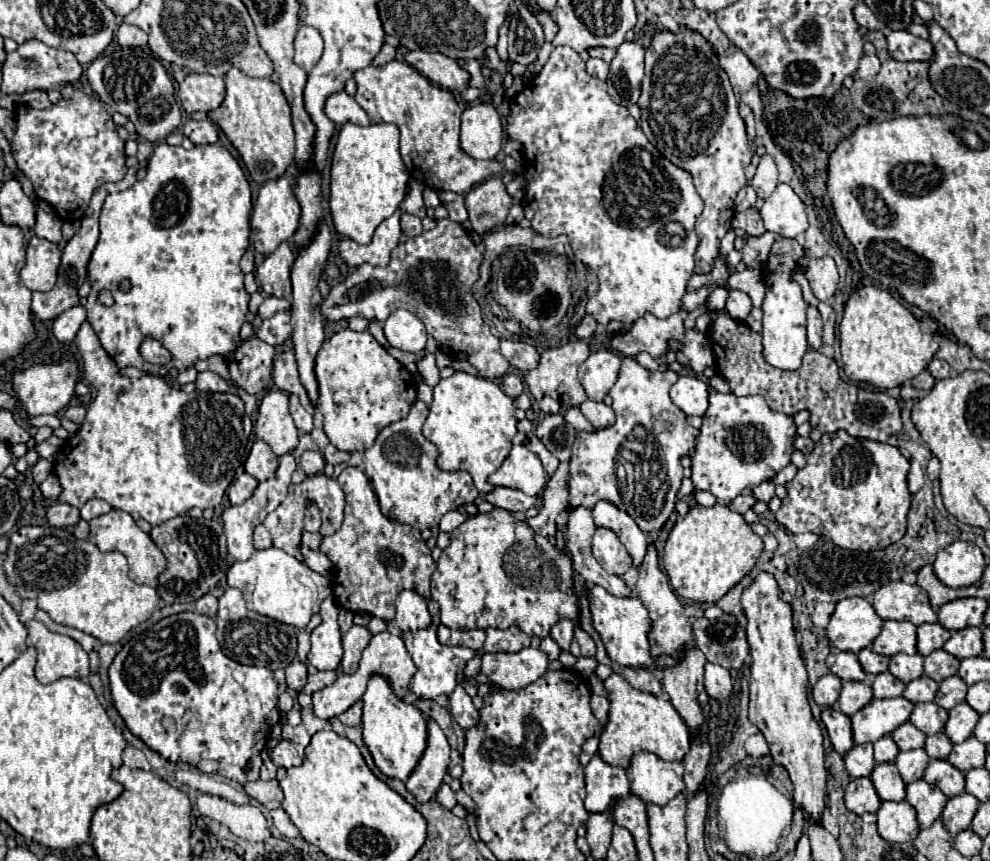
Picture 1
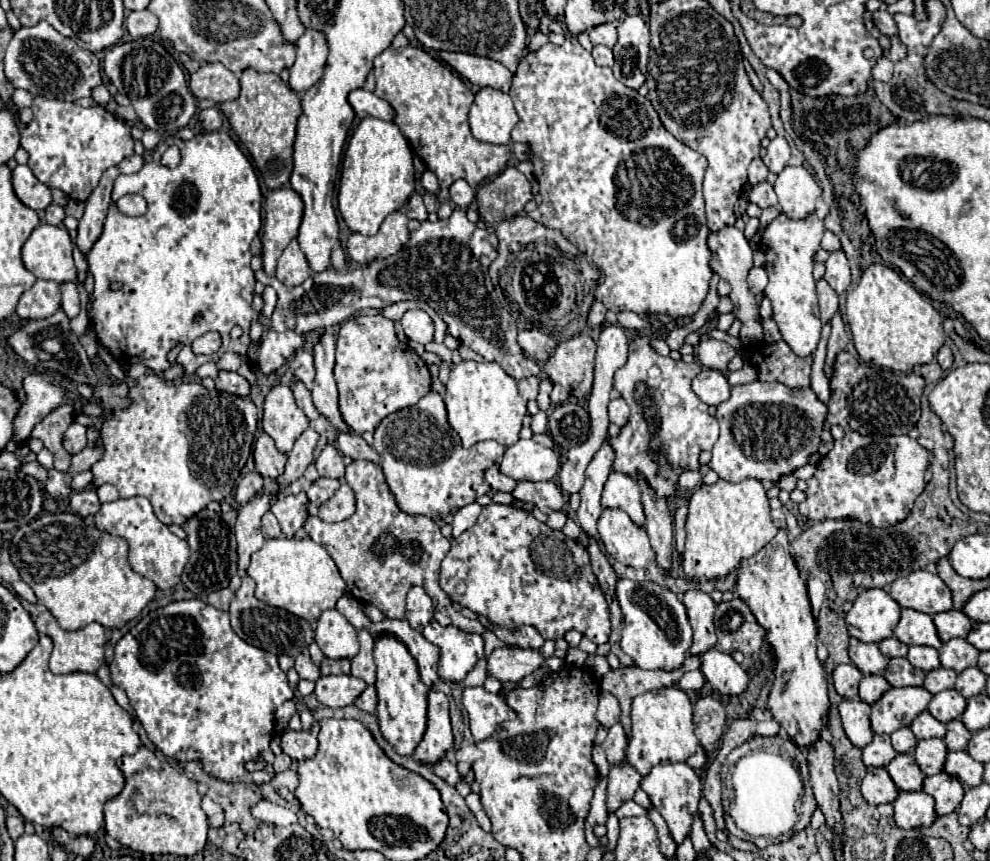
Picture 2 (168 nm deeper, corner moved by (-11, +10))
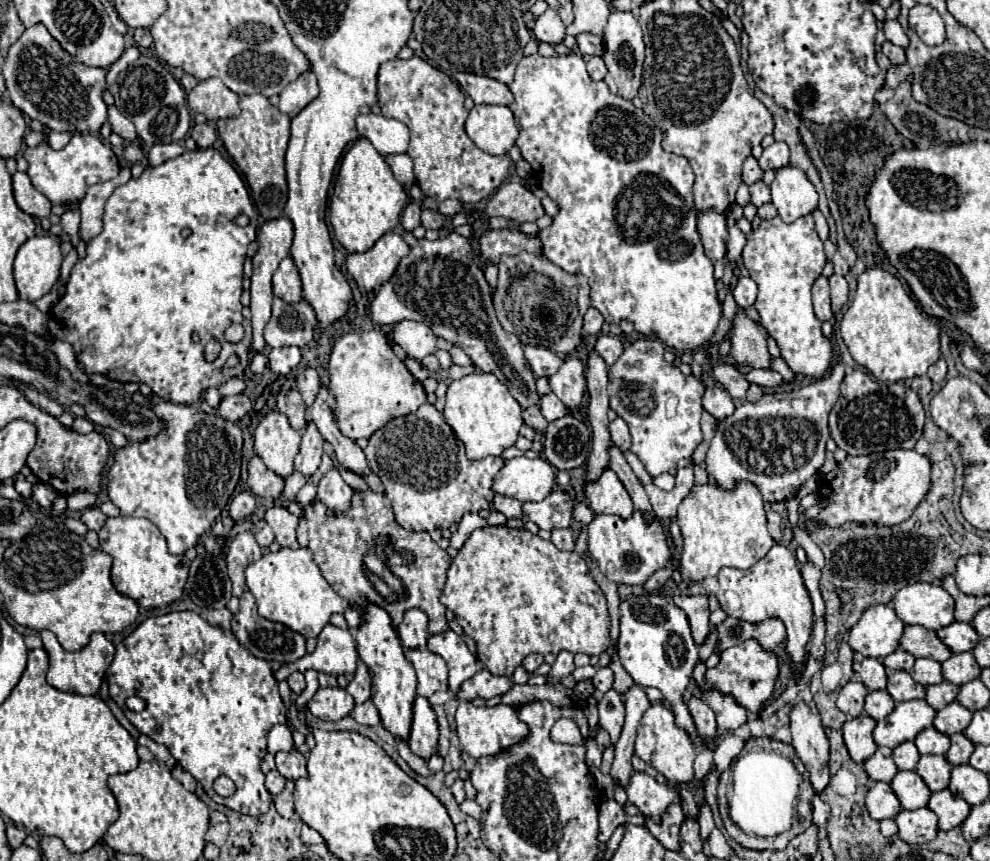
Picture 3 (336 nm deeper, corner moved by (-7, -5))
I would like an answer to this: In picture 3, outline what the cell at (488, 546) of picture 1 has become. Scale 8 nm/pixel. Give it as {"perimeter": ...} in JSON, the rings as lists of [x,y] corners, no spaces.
{"perimeter":[[[485,526],[483,542],[481,528],[475,530],[451,562],[441,604],[455,614],[455,620],[463,632],[477,642],[479,662],[497,676],[511,676],[531,652],[559,654],[561,650],[567,650],[571,654],[583,652],[589,656],[599,656],[611,644],[605,594],[595,584],[585,560],[575,552],[557,550],[553,542],[543,540],[527,530]]]}

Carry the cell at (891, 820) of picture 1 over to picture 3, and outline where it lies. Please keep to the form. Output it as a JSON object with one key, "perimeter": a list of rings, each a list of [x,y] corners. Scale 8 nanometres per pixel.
{"perimeter":[[[931,808],[901,810],[895,822],[899,826],[899,838],[907,844],[923,844],[937,836],[937,816]]]}

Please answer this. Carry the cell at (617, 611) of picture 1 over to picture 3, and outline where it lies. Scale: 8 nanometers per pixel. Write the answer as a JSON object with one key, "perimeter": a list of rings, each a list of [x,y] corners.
{"perimeter":[[[653,592],[649,596],[631,596],[625,602],[621,602],[619,658],[623,660],[625,670],[637,684],[659,688],[663,700],[669,702],[671,712],[675,712],[677,728],[685,730],[693,742],[705,742],[705,738],[697,734],[689,708],[683,702],[683,692],[699,660],[697,650],[699,646],[691,638],[689,620],[685,612],[673,604],[673,600]]]}

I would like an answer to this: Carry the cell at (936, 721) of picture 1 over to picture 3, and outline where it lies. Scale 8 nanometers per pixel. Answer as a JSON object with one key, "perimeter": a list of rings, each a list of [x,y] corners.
{"perimeter":[[[951,702],[951,704],[947,704],[945,708],[941,708],[941,710],[937,712],[933,726],[935,726],[939,732],[951,736],[951,734],[955,734],[955,732],[963,732],[963,730],[969,726],[971,716],[973,716],[973,714],[971,714],[965,706],[961,706],[959,702]]]}

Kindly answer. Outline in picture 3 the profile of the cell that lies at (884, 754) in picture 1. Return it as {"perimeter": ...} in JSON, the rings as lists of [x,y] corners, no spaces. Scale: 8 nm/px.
{"perimeter":[[[903,742],[897,748],[893,748],[893,760],[899,770],[915,770],[921,754],[913,742]]]}

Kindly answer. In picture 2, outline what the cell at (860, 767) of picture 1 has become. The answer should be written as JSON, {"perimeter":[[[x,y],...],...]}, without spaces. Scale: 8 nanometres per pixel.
{"perimeter":[[[875,735],[873,741],[863,747],[863,763],[867,767],[885,767],[895,755],[889,735]]]}

